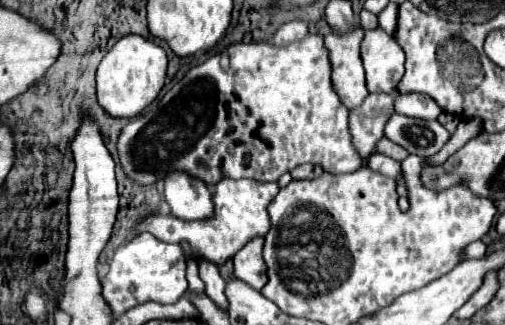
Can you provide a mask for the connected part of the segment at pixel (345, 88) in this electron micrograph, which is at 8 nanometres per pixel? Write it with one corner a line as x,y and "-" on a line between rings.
359,22
349,34
331,32
329,36
325,36
325,46
333,64
333,88
349,110
361,106
361,102
369,94
365,88
365,72
359,52
363,36
365,30

